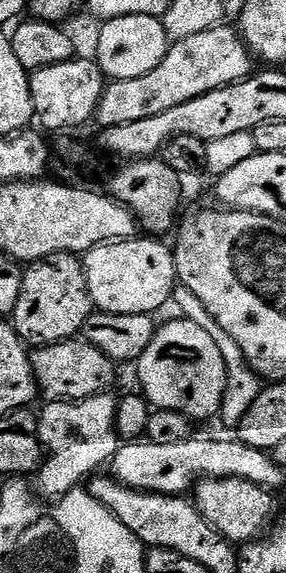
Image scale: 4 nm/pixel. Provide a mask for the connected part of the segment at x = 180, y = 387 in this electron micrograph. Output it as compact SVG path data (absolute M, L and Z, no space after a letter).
M174 317L167 324L156 326L153 341L149 341L149 349L137 360L139 367L139 383L142 394L152 408L161 411L176 411L192 421L198 419L215 419L223 407L223 394L227 388L227 370L225 361L221 358L221 349L201 325L182 317Z

